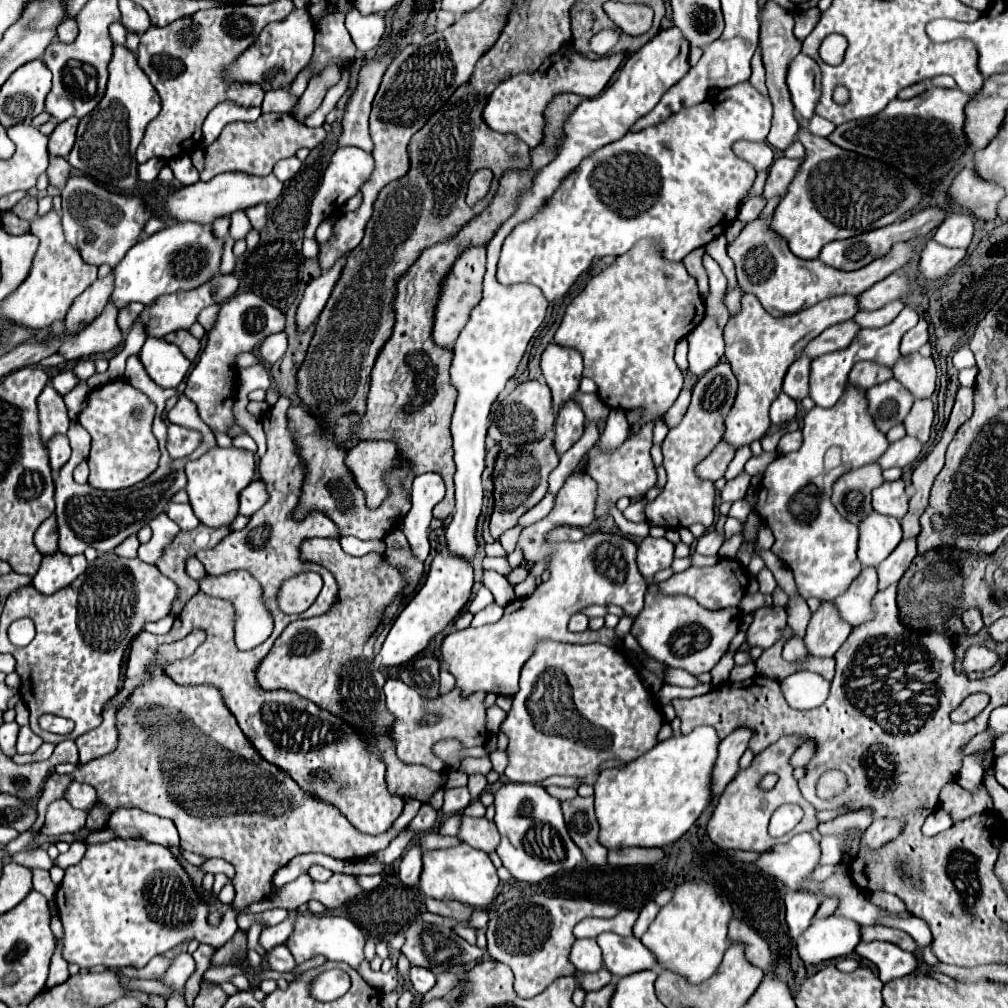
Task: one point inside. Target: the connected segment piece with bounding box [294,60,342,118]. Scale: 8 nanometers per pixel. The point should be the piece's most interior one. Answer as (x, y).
(317, 87)

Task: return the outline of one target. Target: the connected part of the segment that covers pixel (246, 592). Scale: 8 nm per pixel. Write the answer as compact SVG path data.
M244 570L226 572L224 576L208 576L206 574L200 580L200 590L206 592L208 596L232 600L232 604L236 608L236 646L240 650L250 650L250 648L262 644L272 634L274 620L272 620L272 614L268 612L268 608L264 608L264 592L252 574L248 574Z

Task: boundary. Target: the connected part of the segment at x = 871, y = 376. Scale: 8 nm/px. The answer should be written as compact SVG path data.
M868 360L854 364L852 372L850 372L850 384L868 390L880 382L886 382L888 378L892 378L892 368L884 368L882 364L872 364Z

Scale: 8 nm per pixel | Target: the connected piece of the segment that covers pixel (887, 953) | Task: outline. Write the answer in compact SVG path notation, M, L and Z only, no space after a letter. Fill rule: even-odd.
M860 942L856 946L856 954L876 964L878 976L884 984L918 968L918 960L912 952L896 948L896 944L888 942Z

